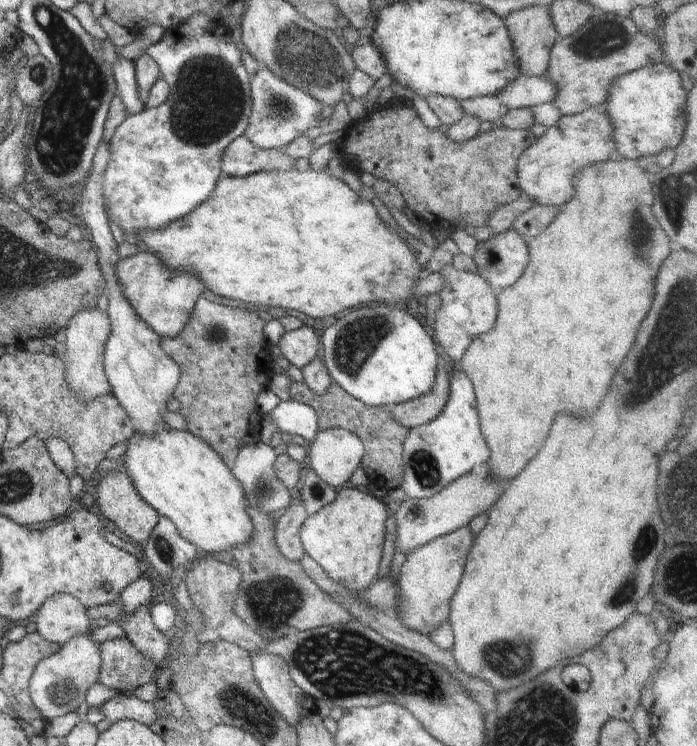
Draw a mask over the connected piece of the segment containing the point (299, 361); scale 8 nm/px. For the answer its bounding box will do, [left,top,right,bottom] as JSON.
[276,326,318,370]

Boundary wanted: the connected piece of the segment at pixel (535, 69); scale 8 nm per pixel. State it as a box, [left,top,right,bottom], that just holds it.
[504,7,558,77]

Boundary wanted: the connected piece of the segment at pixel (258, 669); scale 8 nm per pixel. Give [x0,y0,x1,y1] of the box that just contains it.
[251,652,317,727]

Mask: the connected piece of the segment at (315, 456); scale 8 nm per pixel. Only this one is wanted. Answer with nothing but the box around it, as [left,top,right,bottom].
[306,426,364,490]

